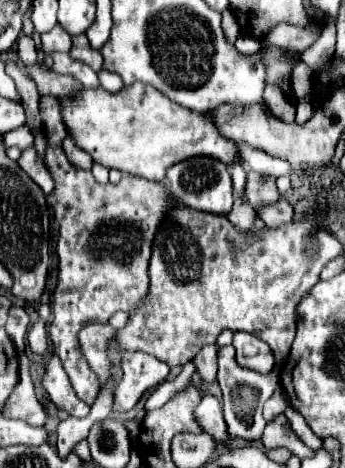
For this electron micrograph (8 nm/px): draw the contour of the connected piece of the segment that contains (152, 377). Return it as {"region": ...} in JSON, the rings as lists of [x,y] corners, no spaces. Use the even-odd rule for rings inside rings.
{"region":[[[126,352],[122,356],[120,368],[122,368],[122,378],[114,390],[116,412],[132,410],[140,400],[140,396],[146,390],[156,388],[160,382],[164,382],[170,372],[168,364],[144,352]]]}

